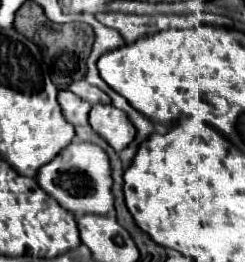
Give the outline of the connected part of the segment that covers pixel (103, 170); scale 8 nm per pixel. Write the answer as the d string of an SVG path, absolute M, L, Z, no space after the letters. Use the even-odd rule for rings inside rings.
M71 142L37 174L39 186L73 214L107 214L113 210L111 168L107 154L91 142Z

